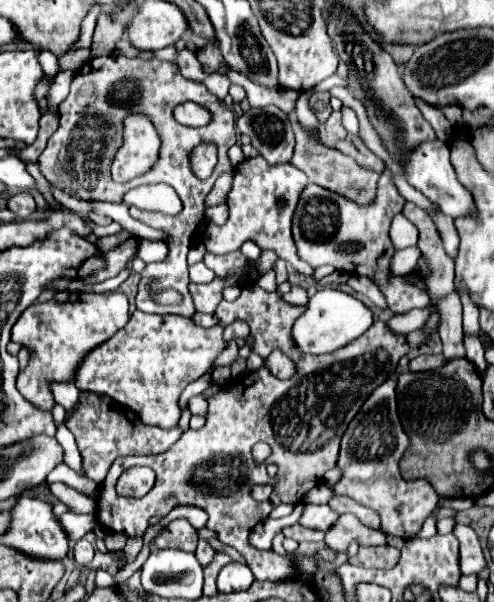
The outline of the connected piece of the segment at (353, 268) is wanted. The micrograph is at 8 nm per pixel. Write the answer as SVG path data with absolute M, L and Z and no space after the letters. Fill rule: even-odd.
M383 174L377 184L377 196L369 206L361 206L347 196L321 188L317 184L309 184L303 190L303 196L297 204L293 216L293 238L299 248L301 260L309 262L313 268L317 266L333 266L345 274L357 274L371 278L377 288L383 292L387 306L395 314L405 314L413 308L427 308L429 296L425 290L419 290L409 282L409 276L391 274L391 260L395 248L389 240L389 224L395 214L399 214L405 206L405 198L397 192L389 174ZM389 254L389 260L381 260Z

